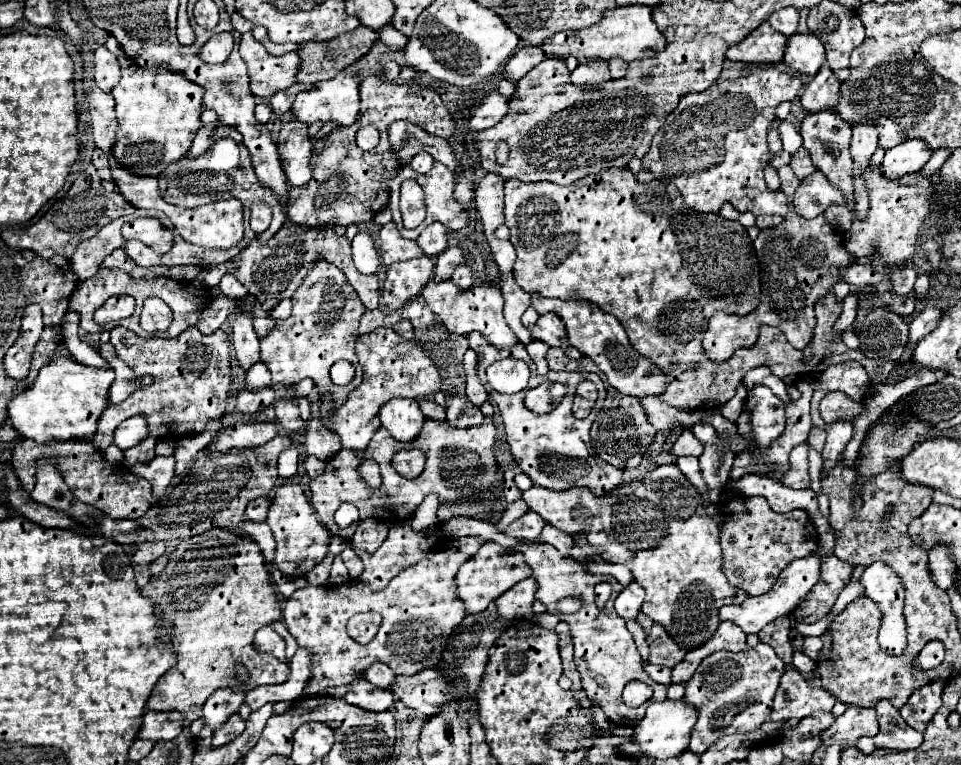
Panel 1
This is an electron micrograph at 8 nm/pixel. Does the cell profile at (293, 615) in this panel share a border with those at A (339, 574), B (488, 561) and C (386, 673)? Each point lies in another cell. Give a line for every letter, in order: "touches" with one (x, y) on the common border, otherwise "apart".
A: touches (339, 583)
B: touches (456, 590)
C: touches (381, 662)

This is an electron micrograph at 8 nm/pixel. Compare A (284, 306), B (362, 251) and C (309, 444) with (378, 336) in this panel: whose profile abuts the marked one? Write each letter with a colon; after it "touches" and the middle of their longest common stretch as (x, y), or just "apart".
A: apart
B: apart
C: touches (331, 431)

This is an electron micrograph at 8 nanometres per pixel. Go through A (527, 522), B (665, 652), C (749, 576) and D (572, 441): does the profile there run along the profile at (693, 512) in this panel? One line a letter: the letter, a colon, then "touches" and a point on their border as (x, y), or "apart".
A: touches (539, 514)
B: touches (673, 639)
C: touches (722, 568)
D: touches (571, 487)

